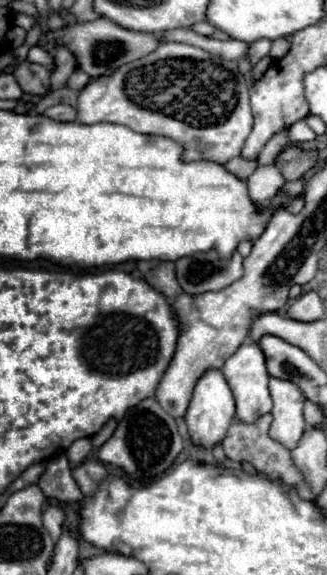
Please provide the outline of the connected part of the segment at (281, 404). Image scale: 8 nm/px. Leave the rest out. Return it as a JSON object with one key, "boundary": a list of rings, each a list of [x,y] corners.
{"boundary":[[[279,378],[269,380],[269,392],[273,398],[273,422],[269,436],[291,450],[295,448],[295,444],[299,444],[299,436],[303,436],[307,428],[303,420],[305,396],[301,394],[297,384]]]}

